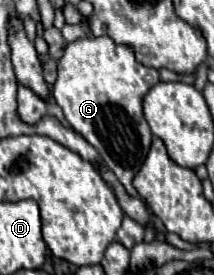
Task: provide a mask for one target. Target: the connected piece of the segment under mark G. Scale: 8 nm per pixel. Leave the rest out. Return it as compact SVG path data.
M83 37L73 43L67 43L63 57L57 67L57 81L53 85L53 99L63 109L67 123L81 133L103 157L103 163L115 173L119 183L127 189L131 197L139 197L135 187L131 185L133 177L141 169L149 145L151 145L151 129L143 117L141 101L145 93L159 81L159 71L153 67L145 67L135 59L135 53L129 45L117 45L111 37Z

